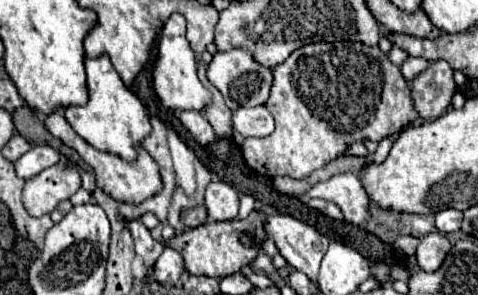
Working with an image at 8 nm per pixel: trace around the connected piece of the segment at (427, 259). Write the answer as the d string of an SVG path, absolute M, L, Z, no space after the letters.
M428 233L426 237L420 239L420 245L418 245L418 251L416 251L416 259L418 259L418 265L424 269L424 271L436 271L444 257L448 255L450 251L450 241L440 235L440 233Z

